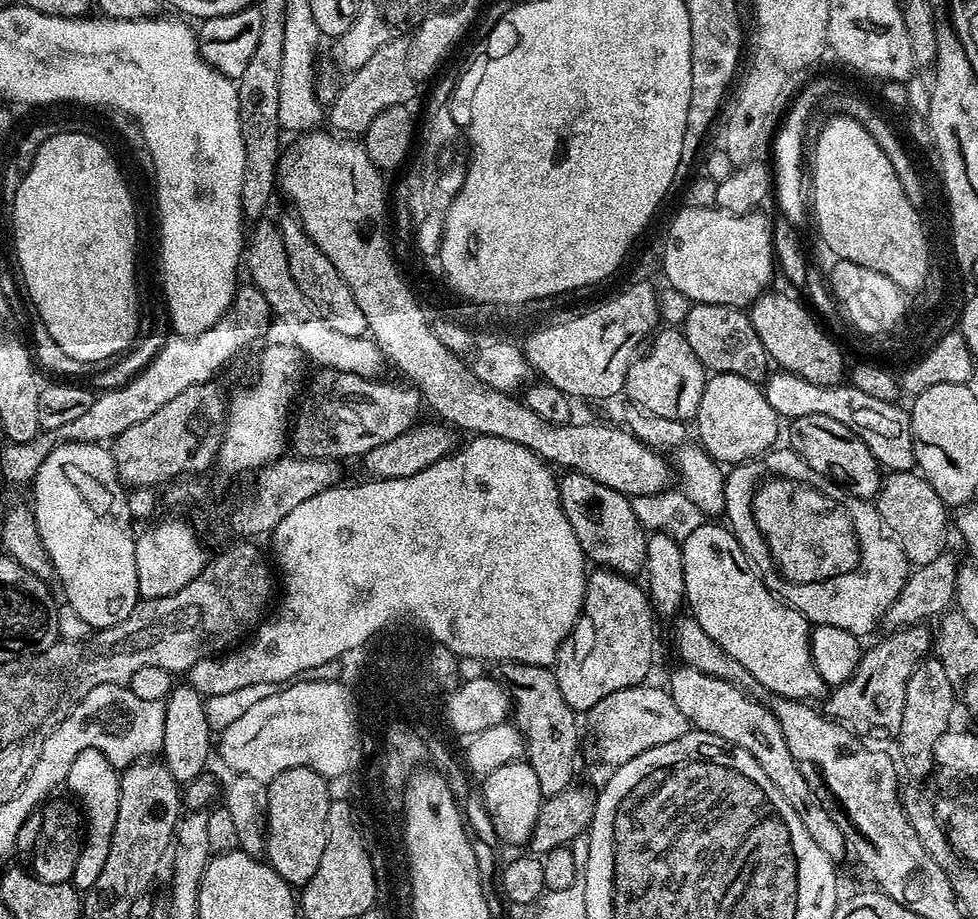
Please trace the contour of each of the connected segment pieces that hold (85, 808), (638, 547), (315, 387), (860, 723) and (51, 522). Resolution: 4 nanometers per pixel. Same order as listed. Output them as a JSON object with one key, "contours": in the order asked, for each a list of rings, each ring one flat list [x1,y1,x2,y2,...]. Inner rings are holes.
{"contours":[[[87,748,82,750,82,754,78,754,78,758,74,758,66,788,73,792,71,795,78,801,83,819,86,821,86,835,83,837,78,862,74,866,74,874,70,883,76,888,86,890,94,886,110,854,110,838,114,834,114,822,118,822,120,772,108,761,106,754,102,754,96,748]],[[565,471,558,483,566,522,570,522,574,538,578,538,585,557,601,569,618,572,629,578,635,577,644,566,649,533,638,522,631,499,577,472]],[[323,367,317,372,308,384,308,393,299,397,290,428,290,448,297,457,337,462,344,462,347,456,362,458,374,446,398,438,421,419,422,397,407,383,391,384,383,378,360,377]],[[924,626,898,628,889,631,860,657,856,673,844,684,835,685,827,697,825,713,833,719,846,723,856,734,871,740,897,739,902,723,906,682,921,660,929,655,934,644,934,636]],[[58,444,42,462,30,491,30,507,42,546,77,618,92,630,122,622,141,595,136,569,137,533,132,532,134,519,127,505,129,493,116,475,111,451,102,444]]]}

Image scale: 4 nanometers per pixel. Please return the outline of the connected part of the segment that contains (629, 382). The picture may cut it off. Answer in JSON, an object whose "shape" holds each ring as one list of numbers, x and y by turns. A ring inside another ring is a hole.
{"shape":[[660,330,651,337,645,356,637,355,637,360,628,364,623,395,628,396,633,404,646,406,646,410,654,414,662,414,662,418,688,422,695,417,698,402,702,402,706,369,694,350,690,350,690,342,686,342,683,331,664,331,668,332]]}

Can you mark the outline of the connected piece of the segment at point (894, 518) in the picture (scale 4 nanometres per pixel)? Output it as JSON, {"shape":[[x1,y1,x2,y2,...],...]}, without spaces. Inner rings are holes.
{"shape":[[917,471,887,473,881,479,874,506,884,527,899,541,911,565,917,567,934,562,947,551,948,524,950,528,948,506,942,502,928,480]]}

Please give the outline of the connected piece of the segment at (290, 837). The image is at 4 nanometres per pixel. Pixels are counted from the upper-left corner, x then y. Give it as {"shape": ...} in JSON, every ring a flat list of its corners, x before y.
{"shape":[[309,768,282,770,273,780,267,781,268,803,266,805,266,860,283,880,293,886,310,882,322,853,326,851,326,814,330,810,333,797,328,796,329,781]]}

